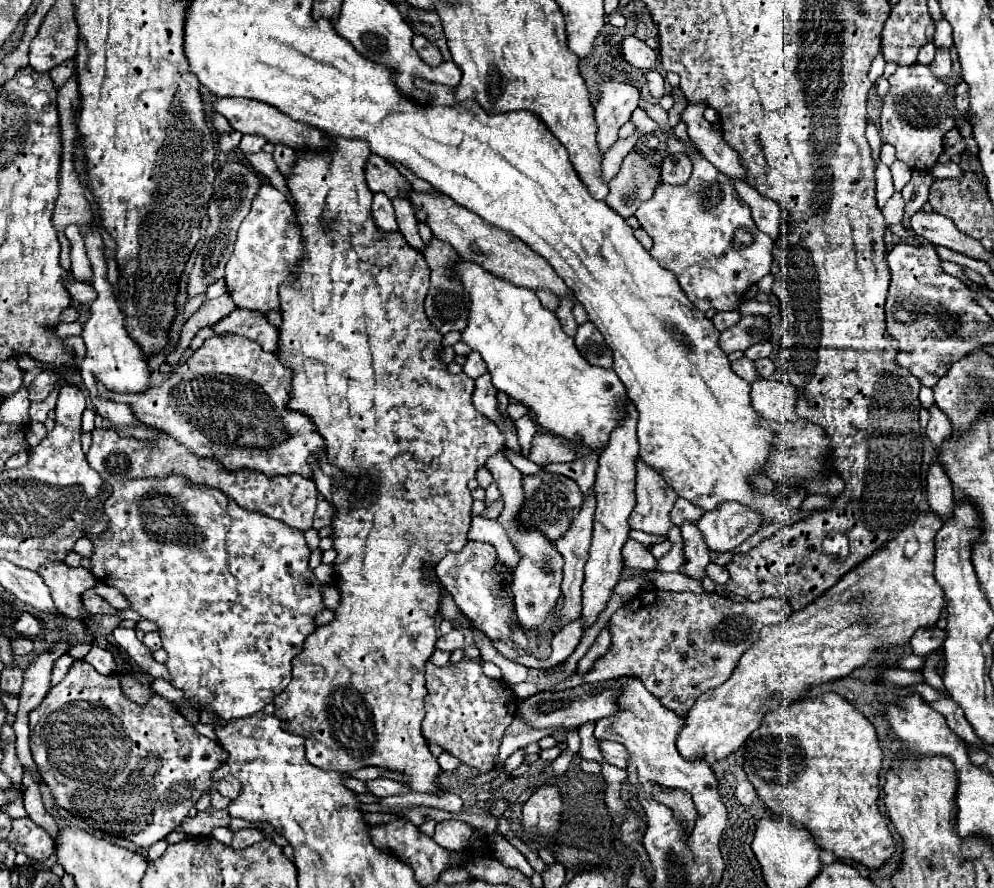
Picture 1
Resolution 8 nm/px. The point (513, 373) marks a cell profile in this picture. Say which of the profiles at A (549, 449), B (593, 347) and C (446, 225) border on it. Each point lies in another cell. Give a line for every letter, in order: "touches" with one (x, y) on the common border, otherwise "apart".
A: touches (556, 435)
B: touches (586, 359)
C: touches (498, 275)

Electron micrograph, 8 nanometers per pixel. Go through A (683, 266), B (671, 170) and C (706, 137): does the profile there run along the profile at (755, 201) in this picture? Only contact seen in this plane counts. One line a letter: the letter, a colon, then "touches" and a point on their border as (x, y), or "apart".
A: touches (749, 210)
B: apart
C: touches (737, 176)

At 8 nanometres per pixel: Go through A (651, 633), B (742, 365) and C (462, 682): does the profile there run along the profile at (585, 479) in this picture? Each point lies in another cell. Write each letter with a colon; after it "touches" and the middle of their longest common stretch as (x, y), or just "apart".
A: apart
B: apart
C: apart

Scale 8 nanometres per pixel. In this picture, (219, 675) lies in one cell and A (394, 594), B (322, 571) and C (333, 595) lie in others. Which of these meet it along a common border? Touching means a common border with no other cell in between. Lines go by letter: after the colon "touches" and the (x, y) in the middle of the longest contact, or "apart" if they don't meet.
A: touches (291, 665)
B: touches (316, 577)
C: touches (321, 597)

